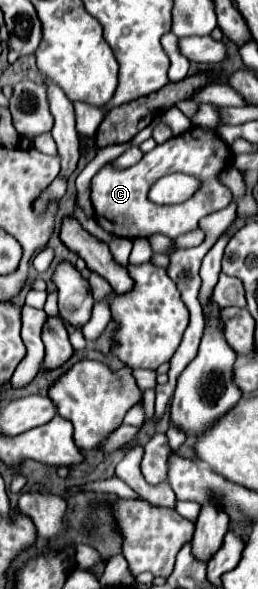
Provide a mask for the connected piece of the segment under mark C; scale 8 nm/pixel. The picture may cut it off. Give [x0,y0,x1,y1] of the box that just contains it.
[92,127,232,239]

